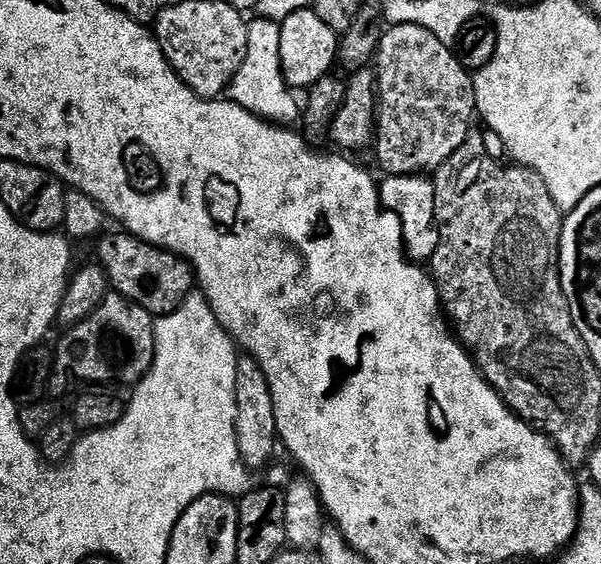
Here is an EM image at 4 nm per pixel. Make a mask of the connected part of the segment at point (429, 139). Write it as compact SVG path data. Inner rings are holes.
M393 25L379 40L379 48L373 58L379 95L373 150L384 174L392 177L434 174L473 131L474 125L471 124L477 121L475 83L472 74L457 59L454 48L448 42L446 45L443 39L440 34L420 25Z

